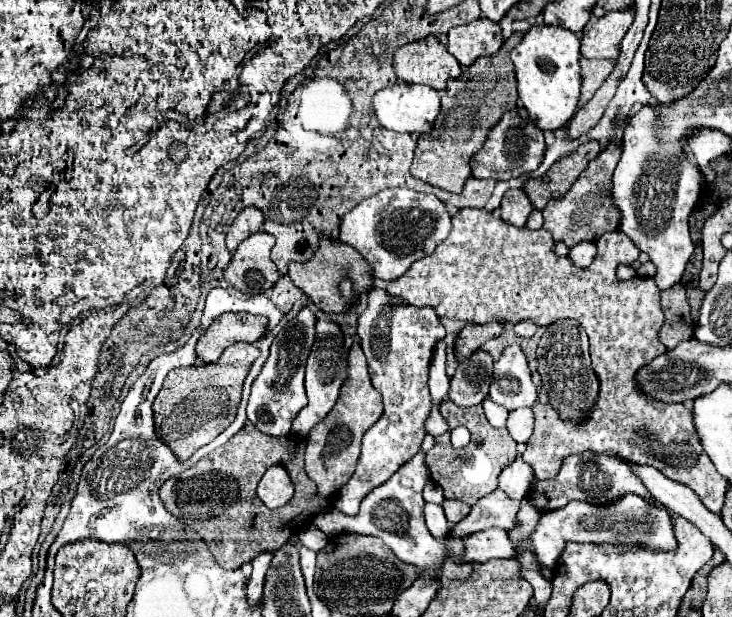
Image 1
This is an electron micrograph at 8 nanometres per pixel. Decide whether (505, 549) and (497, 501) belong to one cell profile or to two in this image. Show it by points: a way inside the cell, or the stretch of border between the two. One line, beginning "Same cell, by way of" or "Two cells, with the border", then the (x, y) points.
Two cells, with the border (465, 537), (468, 535), (472, 535), (477, 531), (484, 531), (485, 529), (490, 529), (493, 527), (507, 530)

